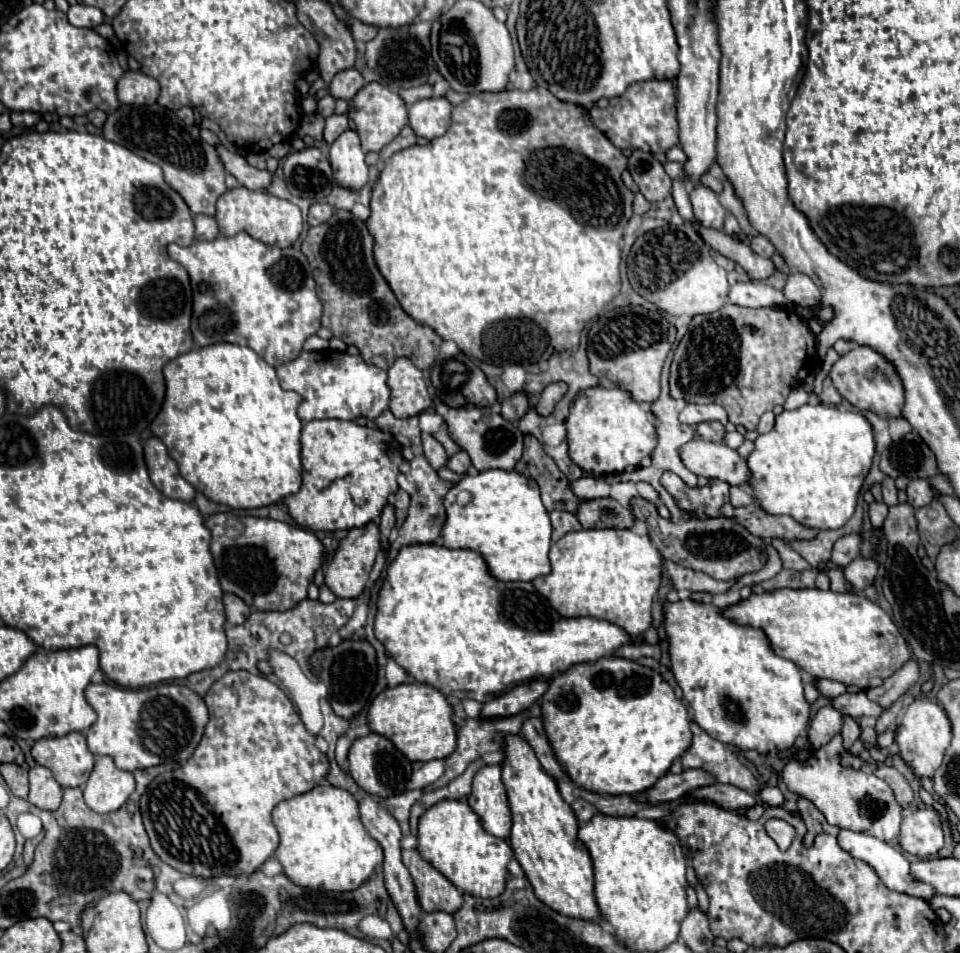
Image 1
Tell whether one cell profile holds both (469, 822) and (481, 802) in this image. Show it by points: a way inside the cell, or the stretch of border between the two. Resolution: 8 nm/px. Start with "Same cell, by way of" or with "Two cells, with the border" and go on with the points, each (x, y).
Two cells, with the border (466, 800), (470, 808), (480, 818), (480, 822), (486, 832), (498, 838), (508, 840)

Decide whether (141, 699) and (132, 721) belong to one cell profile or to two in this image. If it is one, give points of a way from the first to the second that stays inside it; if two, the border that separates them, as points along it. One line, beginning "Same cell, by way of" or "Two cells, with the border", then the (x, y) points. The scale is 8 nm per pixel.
Same cell, by way of (134, 713)

